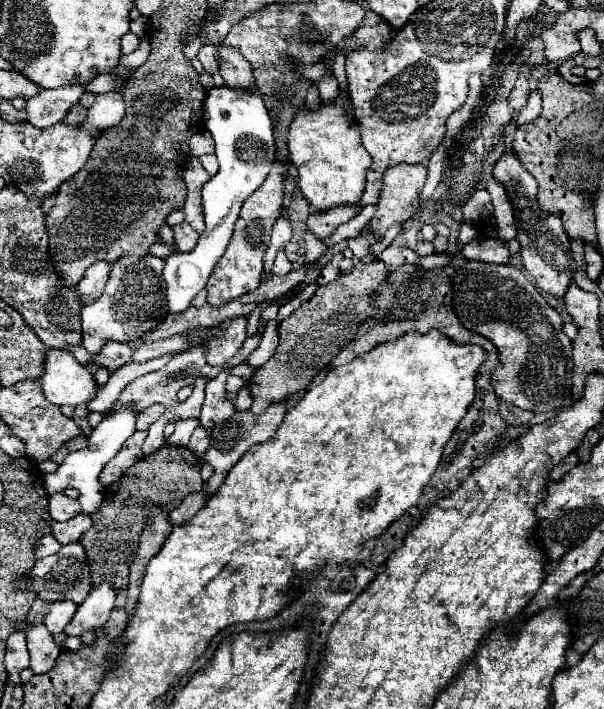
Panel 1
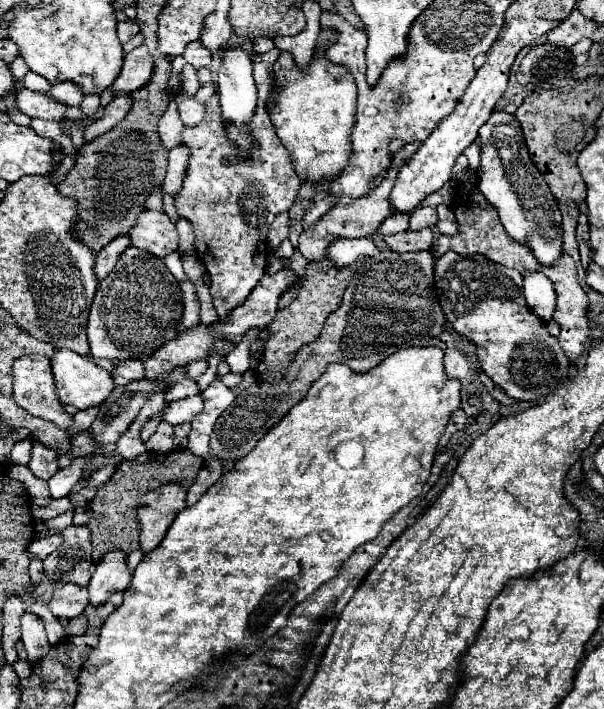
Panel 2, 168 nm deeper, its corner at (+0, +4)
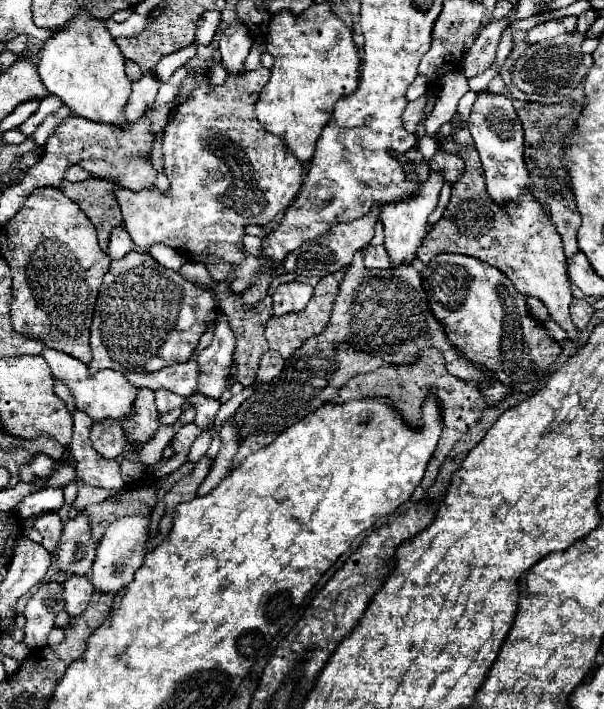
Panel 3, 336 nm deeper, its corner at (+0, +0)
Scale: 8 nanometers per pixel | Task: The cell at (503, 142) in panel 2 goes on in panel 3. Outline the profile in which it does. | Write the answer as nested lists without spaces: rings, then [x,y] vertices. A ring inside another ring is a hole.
[[[490,90],[480,92],[472,106],[468,128],[476,142],[476,150],[480,154],[482,170],[486,178],[486,190],[492,200],[504,206],[506,202],[516,200],[520,194],[524,194],[524,190],[532,190],[528,170],[524,164],[524,156],[522,156],[524,154],[524,132],[522,132],[522,124],[516,116],[516,110],[510,98],[502,94],[494,94]]]

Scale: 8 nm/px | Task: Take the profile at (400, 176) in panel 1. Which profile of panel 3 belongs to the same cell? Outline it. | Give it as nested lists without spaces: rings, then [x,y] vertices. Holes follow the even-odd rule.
[[[372,208],[370,214],[366,214],[360,220],[332,224],[330,230],[324,236],[320,236],[318,240],[308,240],[306,244],[302,244],[294,252],[290,252],[290,256],[286,256],[284,262],[282,262],[282,272],[298,274],[302,278],[310,278],[310,276],[322,278],[322,276],[334,274],[334,272],[346,268],[346,266],[350,266],[354,254],[358,250],[364,250],[370,244],[370,240],[374,236],[374,224],[378,222],[378,216],[380,216],[380,208]]]

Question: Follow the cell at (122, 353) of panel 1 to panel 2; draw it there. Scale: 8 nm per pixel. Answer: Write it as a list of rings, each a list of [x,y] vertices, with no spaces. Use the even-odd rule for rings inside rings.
[[[118,360],[112,370],[114,384],[128,384],[130,380],[144,378],[142,360]]]

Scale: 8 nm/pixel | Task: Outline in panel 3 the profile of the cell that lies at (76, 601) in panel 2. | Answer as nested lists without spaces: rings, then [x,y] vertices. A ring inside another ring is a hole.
[[[68,576],[64,582],[64,600],[66,612],[70,616],[78,616],[86,610],[90,598],[94,594],[94,586],[88,576]]]

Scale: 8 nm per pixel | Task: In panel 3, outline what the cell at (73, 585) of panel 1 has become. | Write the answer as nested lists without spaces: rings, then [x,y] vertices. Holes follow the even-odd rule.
[[[80,512],[76,518],[70,518],[66,522],[54,554],[60,570],[78,576],[90,574],[96,556],[96,544],[92,540],[90,520],[84,512]]]

